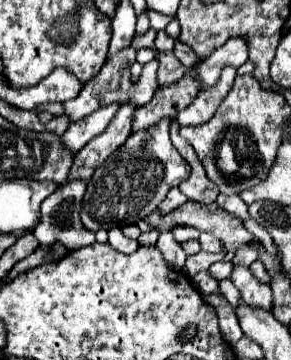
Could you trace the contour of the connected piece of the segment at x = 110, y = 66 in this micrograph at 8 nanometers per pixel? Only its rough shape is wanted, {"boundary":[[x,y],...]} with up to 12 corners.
{"boundary":[[121,50],[63,104],[71,122],[107,104],[147,104],[157,58],[131,84],[137,50]]}

